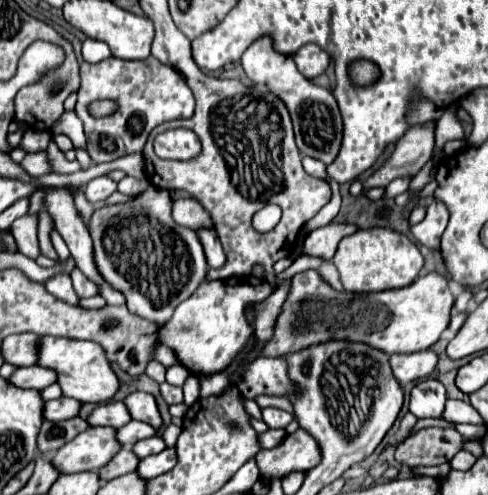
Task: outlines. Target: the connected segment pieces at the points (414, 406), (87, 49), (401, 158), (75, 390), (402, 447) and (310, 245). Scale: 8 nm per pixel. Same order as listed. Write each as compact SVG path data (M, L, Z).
M427 378L411 390L409 412L413 412L417 418L439 418L445 410L445 402L447 396L443 384L435 378Z
M85 38L83 42L83 60L95 64L103 58L109 58L111 52L109 52L109 46L103 44L103 42L97 42L97 40L91 40L91 38Z
M437 122L411 126L405 132L405 136L399 140L399 144L395 146L391 158L363 182L365 190L375 188L375 186L385 188L397 176L413 178L431 158L435 128L437 128Z
M43 336L41 348L39 348L39 364L47 368L55 368L59 374L57 382L63 390L63 396L75 398L79 402L107 402L121 388L121 382L113 372L111 362L103 354L103 348L89 340L67 340L67 338Z
M419 430L397 446L395 458L407 466L437 466L449 462L461 450L463 440L457 430Z
M331 222L323 228L309 232L309 240L304 240L303 247L291 252L290 257L295 260L298 256L305 254L305 256L315 256L315 258L329 262L335 254L337 244L341 242L341 238L353 234L355 230L357 230L357 226L353 226L353 224L333 224Z

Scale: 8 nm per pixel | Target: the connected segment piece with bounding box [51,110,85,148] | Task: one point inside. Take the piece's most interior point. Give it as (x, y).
(69, 124)

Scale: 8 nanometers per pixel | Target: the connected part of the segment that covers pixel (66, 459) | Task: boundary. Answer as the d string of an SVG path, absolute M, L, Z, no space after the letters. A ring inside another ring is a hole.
M91 426L81 432L75 440L59 448L59 452L51 458L53 466L59 468L61 474L73 472L97 472L103 468L115 452L123 446L115 440L115 428L111 426Z

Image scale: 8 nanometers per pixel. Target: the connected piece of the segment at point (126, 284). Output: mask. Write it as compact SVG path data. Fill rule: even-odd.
M149 184L149 188L137 194L131 202L97 208L89 220L93 256L99 274L107 284L111 284L111 288L123 292L123 296L127 298L129 312L135 312L137 316L143 316L145 320L151 320L159 326L163 326L171 318L175 306L181 300L189 298L209 272L205 250L197 232L175 224L175 220L171 218L171 204L173 198L167 190L159 190L155 188L155 184Z

